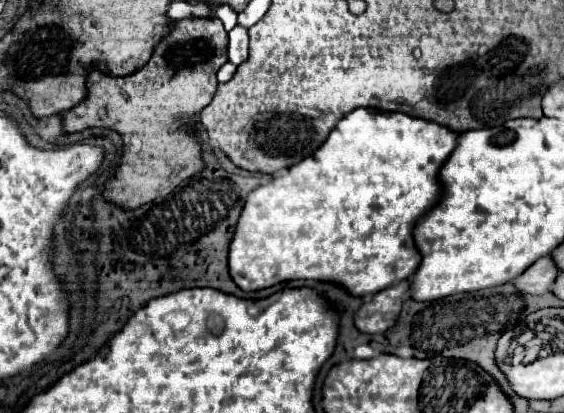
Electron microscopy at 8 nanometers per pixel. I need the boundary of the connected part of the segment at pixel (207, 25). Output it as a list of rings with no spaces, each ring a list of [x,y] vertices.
[[[186,18],[176,20],[170,34],[156,46],[152,58],[138,68],[134,74],[112,78],[100,72],[92,72],[88,76],[88,98],[76,104],[72,110],[64,114],[64,130],[80,132],[84,128],[112,128],[124,138],[124,158],[118,166],[114,178],[106,184],[104,198],[120,204],[126,210],[140,208],[146,202],[168,196],[182,180],[198,174],[206,164],[200,150],[200,134],[196,130],[196,120],[204,106],[216,94],[216,72],[222,64],[228,62],[228,32],[214,18]]]

